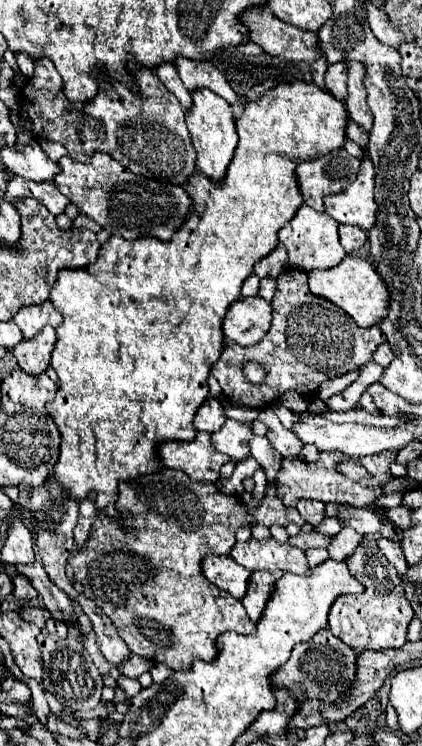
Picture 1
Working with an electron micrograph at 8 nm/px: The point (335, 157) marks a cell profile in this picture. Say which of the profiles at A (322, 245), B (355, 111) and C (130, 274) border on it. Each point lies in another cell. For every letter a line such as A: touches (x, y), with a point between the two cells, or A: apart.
A: touches (313, 207)
B: apart
C: touches (305, 161)

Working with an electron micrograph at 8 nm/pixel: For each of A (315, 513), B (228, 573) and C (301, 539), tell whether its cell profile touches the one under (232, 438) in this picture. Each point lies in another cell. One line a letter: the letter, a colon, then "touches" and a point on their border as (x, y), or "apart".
A: apart
B: apart
C: apart

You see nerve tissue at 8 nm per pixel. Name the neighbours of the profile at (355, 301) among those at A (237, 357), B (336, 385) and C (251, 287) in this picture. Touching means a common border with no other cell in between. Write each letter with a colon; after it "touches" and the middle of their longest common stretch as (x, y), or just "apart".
A: touches (336, 306)
B: apart
C: apart

